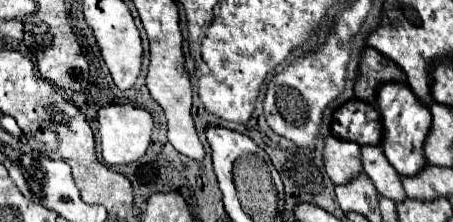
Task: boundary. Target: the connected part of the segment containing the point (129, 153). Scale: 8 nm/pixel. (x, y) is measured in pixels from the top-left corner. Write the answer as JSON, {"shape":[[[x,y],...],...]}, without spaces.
{"shape":[[[106,105],[98,111],[98,123],[100,123],[100,139],[102,139],[102,159],[108,165],[130,165],[146,153],[154,129],[154,119],[146,109],[138,109],[132,105]]]}

